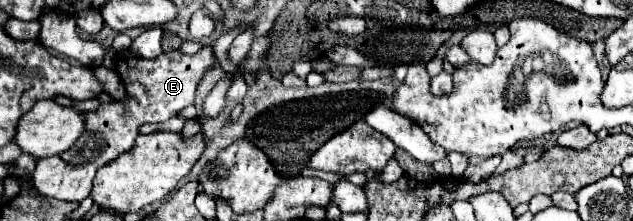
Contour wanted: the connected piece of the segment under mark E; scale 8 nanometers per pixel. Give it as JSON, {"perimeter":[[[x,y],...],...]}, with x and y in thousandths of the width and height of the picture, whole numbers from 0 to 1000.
{"perimeter":[[[209,226],[183,235],[180,299],[199,389],[199,443],[180,452],[171,471],[158,471],[155,498],[139,507],[136,534],[136,597],[126,615],[126,633],[107,670],[104,688],[73,715],[70,742],[57,742],[57,769],[51,778],[51,842],[57,869],[76,896],[104,905],[104,914],[130,914],[142,860],[152,769],[161,742],[171,742],[186,697],[209,670],[218,579],[231,552],[259,552],[272,525],[278,525],[281,498],[303,480],[310,443],[310,389],[316,344],[338,290],[332,226],[316,226],[303,253],[275,235],[259,235],[256,253],[243,271],[227,271]]]}

